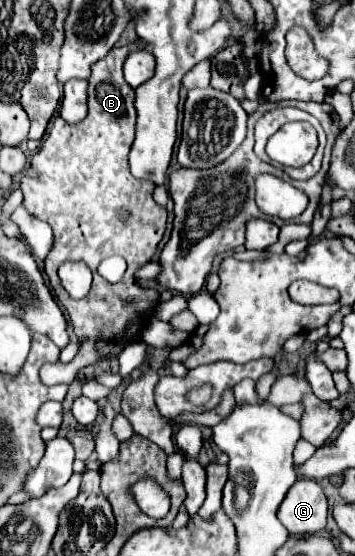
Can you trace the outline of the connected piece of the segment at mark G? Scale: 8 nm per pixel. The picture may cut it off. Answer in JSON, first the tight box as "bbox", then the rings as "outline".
{"bbox":[278,480,328,534],"outline":[[[296,480],[278,508],[278,520],[290,534],[312,534],[326,526],[328,502],[316,480]]]}

